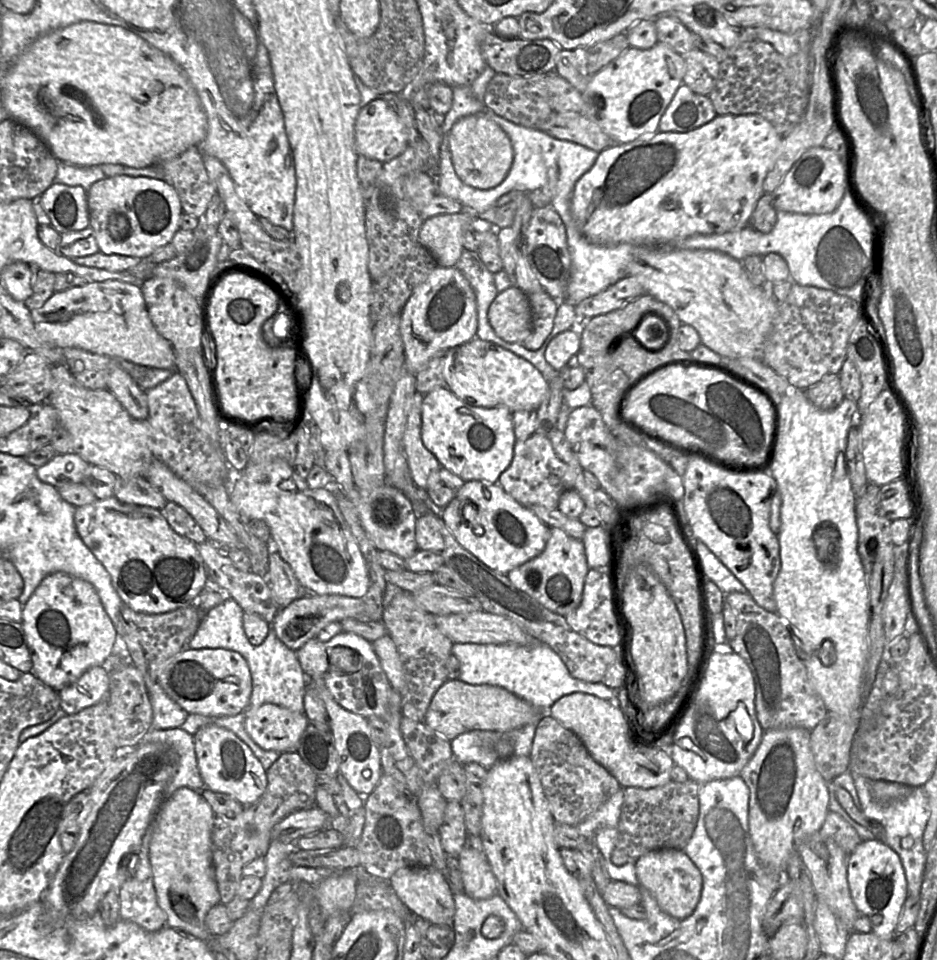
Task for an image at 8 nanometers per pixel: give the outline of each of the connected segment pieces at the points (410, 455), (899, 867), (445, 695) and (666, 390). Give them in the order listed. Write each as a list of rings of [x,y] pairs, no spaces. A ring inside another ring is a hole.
[[[417,391],[413,395],[402,438],[411,478],[414,484],[421,489],[426,489],[429,475],[441,467],[421,439],[421,406],[424,395]]]
[[[863,840],[849,854],[847,880],[852,900],[860,913],[869,917],[872,931],[883,939],[893,939],[904,901],[908,895],[905,871],[899,855],[878,840]]]
[[[447,679],[436,691],[423,722],[447,740],[472,730],[510,732],[529,722],[539,722],[549,711],[539,711],[527,701],[508,690],[493,685],[471,685],[460,680]]]
[[[673,363],[636,383],[625,395],[620,416],[651,437],[676,448],[699,448],[736,463],[758,464],[766,456],[774,412],[768,400],[716,370]]]

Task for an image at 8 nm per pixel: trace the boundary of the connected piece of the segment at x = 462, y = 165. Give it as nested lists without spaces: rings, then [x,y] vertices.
[[[482,113],[467,115],[453,124],[448,145],[454,170],[463,183],[478,189],[491,189],[507,176],[514,158],[507,133]]]

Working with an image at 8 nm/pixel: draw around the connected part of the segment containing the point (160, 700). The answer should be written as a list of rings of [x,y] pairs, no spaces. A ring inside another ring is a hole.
[[[158,683],[148,690],[152,706],[152,729],[180,728],[186,721],[187,712],[170,699]]]

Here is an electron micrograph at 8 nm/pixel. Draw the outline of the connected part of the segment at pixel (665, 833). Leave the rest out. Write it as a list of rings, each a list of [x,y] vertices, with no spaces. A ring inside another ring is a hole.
[[[693,779],[684,783],[673,780],[663,786],[654,788],[626,787],[620,819],[617,827],[617,844],[612,852],[612,861],[621,866],[634,863],[644,854],[661,849],[683,850],[695,831],[699,818],[699,788],[700,784]]]

